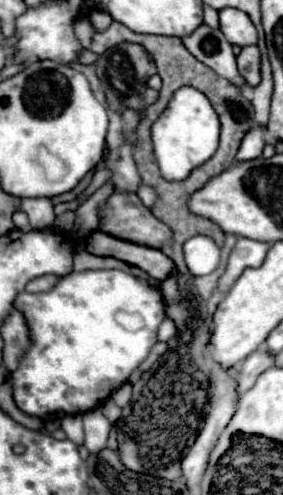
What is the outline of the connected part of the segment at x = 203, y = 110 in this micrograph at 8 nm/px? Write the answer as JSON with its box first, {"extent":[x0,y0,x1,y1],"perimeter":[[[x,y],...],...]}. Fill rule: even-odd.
{"extent":[151,87,219,181],"perimeter":[[[181,87],[173,93],[163,113],[159,113],[159,117],[151,125],[151,141],[163,179],[183,181],[195,167],[203,165],[203,161],[211,159],[213,153],[217,151],[219,117],[211,101],[207,101],[207,97],[199,93],[199,89]]]}

